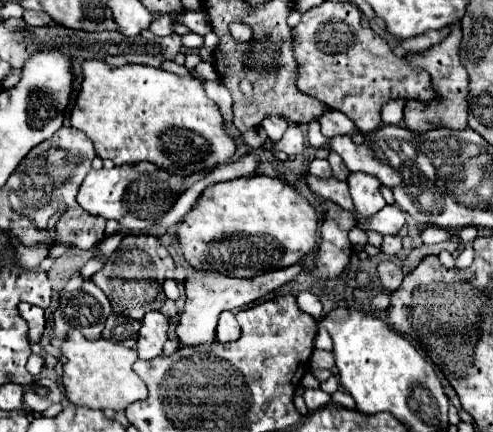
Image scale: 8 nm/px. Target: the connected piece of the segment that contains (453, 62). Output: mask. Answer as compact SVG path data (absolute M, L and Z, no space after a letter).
M451 24L451 34L437 46L421 52L421 54L411 54L405 56L413 66L425 68L431 74L433 88L439 94L439 100L431 104L421 104L421 102L407 102L405 106L405 124L411 130L427 132L431 128L451 128L451 130L463 130L467 126L467 86L469 86L469 76L465 68L461 66L459 60L459 44L461 44L461 26Z

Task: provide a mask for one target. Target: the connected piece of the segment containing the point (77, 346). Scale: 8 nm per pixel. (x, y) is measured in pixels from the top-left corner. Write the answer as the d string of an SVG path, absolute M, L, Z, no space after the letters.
M71 332L61 344L61 354L67 358L63 366L63 390L71 404L99 410L125 410L129 404L147 398L147 386L143 386L143 380L131 368L137 360L133 348L107 342L105 338L91 342L85 340L83 334Z

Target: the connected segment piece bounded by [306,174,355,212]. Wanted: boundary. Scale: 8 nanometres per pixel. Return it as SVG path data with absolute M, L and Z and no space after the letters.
M310 174L306 176L306 179L310 190L314 194L343 206L345 210L355 212L346 181L340 181L334 177L322 180Z

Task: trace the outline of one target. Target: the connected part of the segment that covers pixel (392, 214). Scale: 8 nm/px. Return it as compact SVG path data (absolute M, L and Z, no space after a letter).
M395 204L393 206L385 206L371 220L363 220L357 212L355 212L355 216L359 218L359 228L361 230L377 230L381 234L399 234L399 230L407 224L405 212L399 210Z

